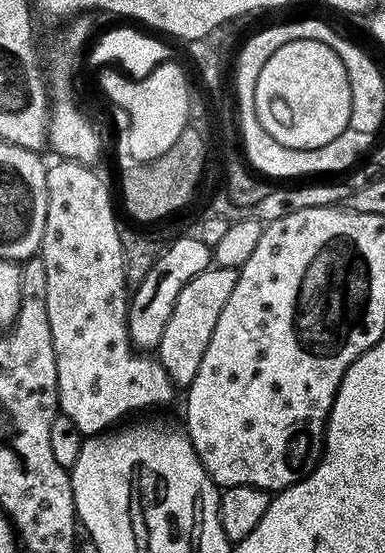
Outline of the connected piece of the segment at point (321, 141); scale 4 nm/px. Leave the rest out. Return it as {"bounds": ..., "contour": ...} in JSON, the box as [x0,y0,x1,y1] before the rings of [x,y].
{"bounds":[252,39,350,149],"contour":[[[299,39],[282,45],[262,65],[262,73],[258,73],[256,88],[252,94],[252,110],[256,112],[258,121],[274,141],[294,149],[318,149],[318,145],[326,145],[339,135],[349,130],[350,121],[350,81],[346,77],[346,65],[330,49],[328,43],[313,39]]]}

